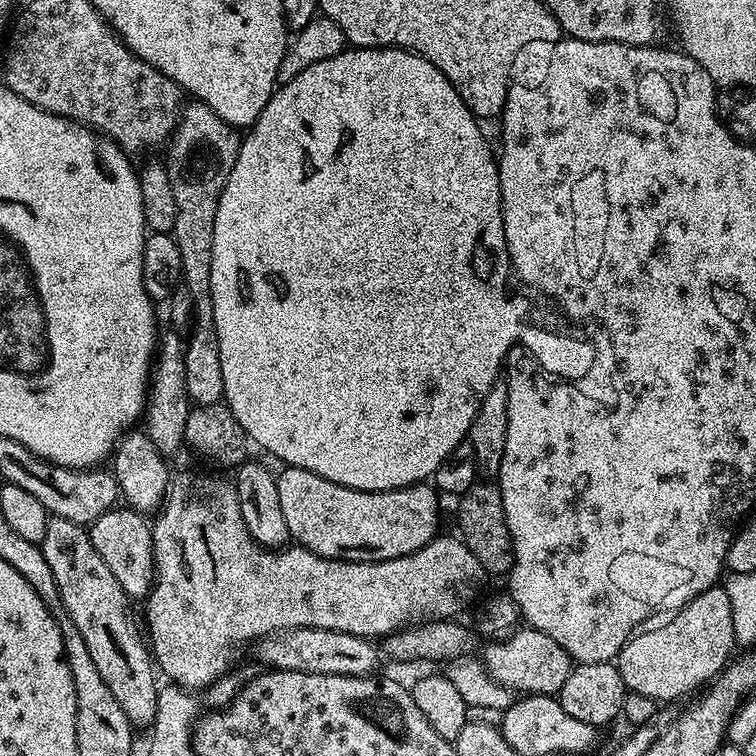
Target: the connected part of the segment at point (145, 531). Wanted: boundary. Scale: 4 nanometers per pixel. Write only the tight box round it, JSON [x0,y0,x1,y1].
[88,506,154,601]

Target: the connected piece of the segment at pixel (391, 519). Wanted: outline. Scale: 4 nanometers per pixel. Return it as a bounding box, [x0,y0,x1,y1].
[276,467,441,564]

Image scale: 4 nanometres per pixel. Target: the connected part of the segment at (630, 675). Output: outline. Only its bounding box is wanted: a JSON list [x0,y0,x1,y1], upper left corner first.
[614,586,737,702]

